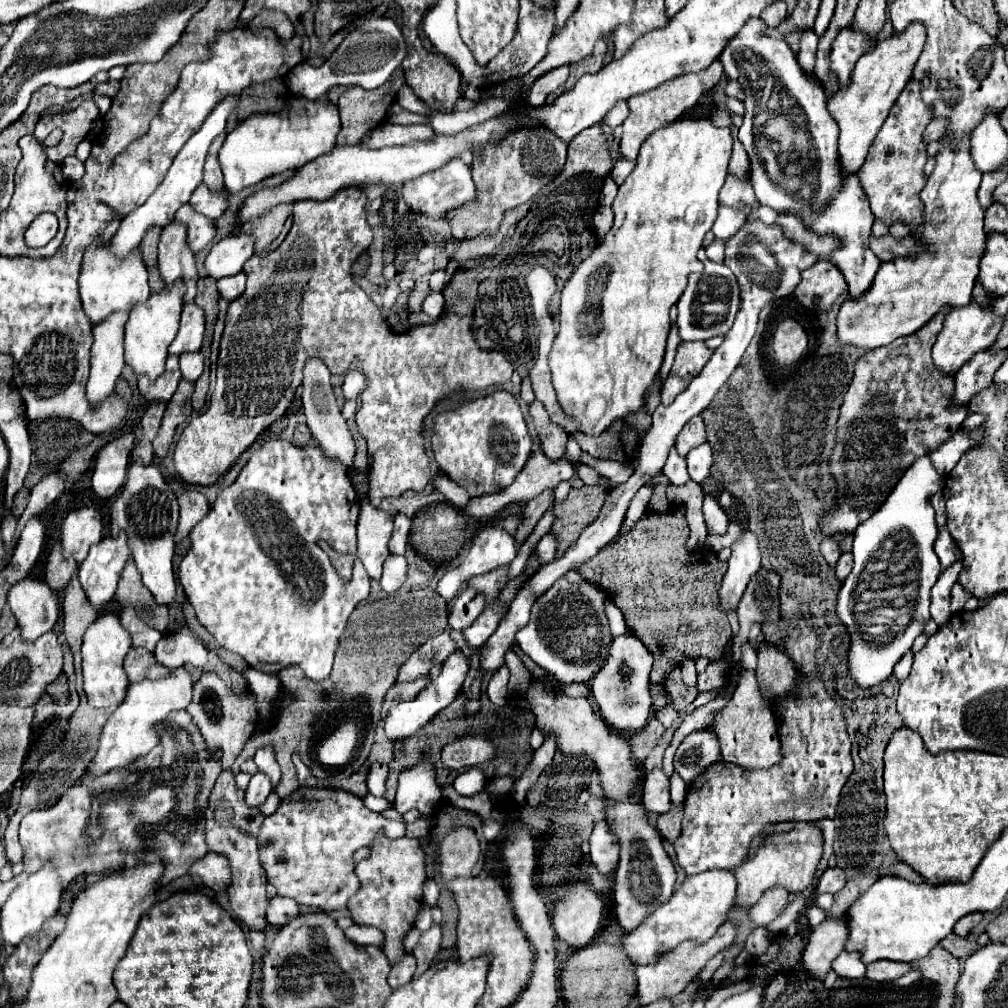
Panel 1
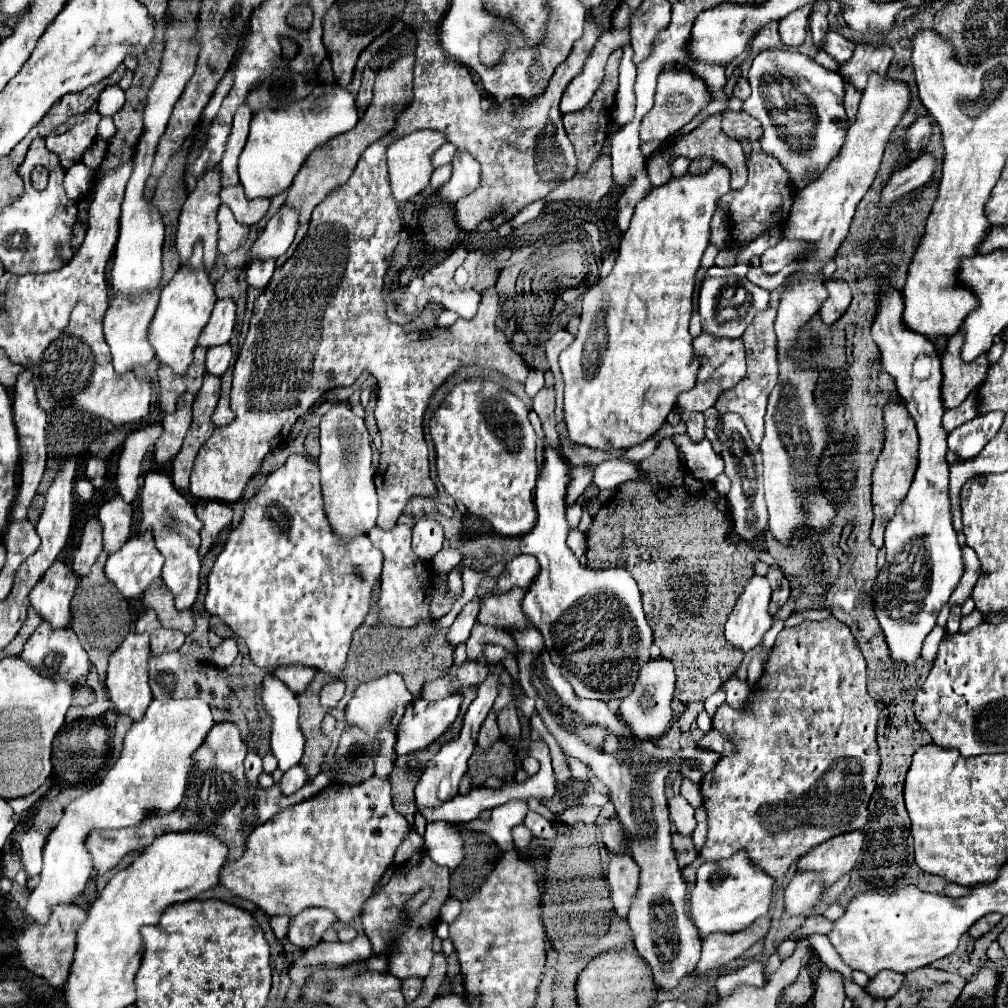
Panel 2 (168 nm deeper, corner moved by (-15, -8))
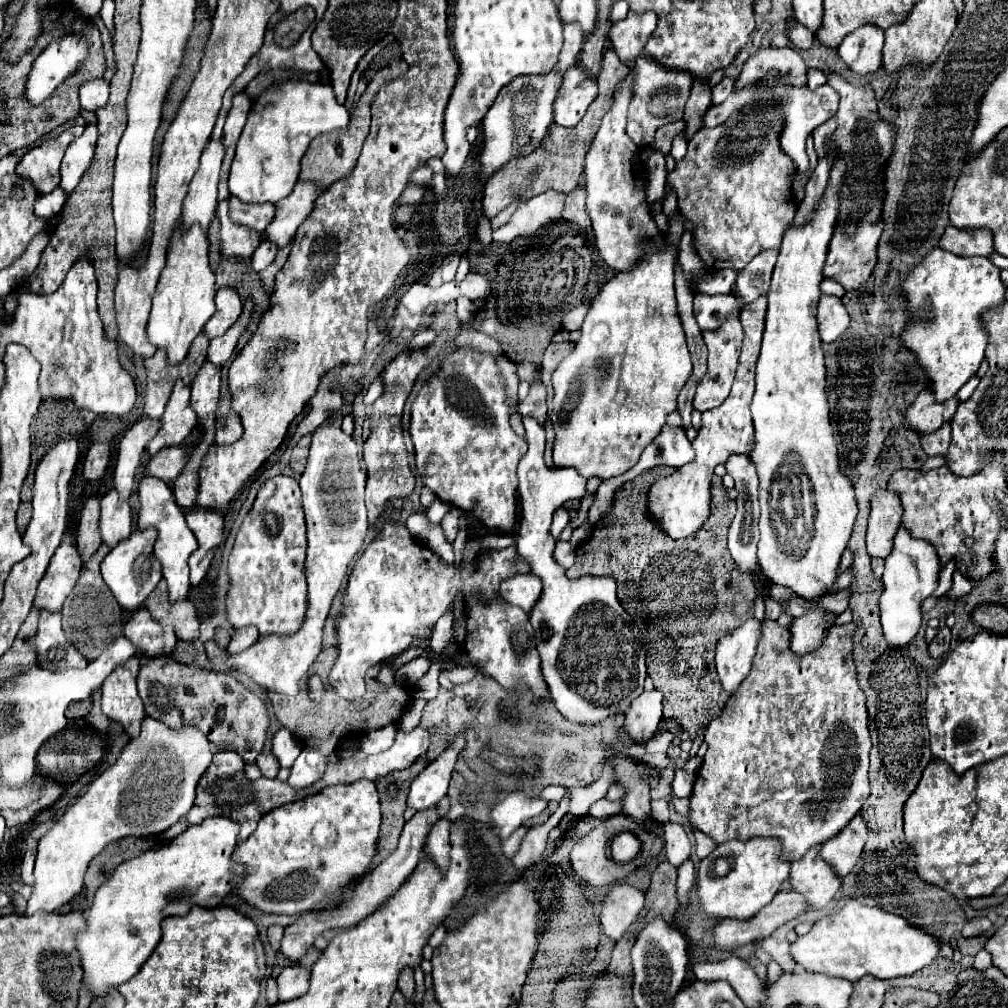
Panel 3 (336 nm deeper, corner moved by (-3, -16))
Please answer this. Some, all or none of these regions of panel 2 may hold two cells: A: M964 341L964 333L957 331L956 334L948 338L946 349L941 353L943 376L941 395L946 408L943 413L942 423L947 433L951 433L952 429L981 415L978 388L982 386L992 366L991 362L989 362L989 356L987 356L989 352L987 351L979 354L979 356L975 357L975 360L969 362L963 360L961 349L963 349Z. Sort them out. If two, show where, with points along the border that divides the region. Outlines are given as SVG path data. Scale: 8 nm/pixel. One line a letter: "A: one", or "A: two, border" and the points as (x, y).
A: two, border (977, 389), (961, 403), (946, 409)

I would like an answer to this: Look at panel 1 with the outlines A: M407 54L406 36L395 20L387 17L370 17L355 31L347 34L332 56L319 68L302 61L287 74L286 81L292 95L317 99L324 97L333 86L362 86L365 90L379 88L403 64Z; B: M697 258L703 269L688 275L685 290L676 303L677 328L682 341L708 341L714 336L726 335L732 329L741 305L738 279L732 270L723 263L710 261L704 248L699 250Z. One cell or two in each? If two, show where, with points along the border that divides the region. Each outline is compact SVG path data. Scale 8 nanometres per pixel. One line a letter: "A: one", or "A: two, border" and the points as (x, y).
A: one
B: one

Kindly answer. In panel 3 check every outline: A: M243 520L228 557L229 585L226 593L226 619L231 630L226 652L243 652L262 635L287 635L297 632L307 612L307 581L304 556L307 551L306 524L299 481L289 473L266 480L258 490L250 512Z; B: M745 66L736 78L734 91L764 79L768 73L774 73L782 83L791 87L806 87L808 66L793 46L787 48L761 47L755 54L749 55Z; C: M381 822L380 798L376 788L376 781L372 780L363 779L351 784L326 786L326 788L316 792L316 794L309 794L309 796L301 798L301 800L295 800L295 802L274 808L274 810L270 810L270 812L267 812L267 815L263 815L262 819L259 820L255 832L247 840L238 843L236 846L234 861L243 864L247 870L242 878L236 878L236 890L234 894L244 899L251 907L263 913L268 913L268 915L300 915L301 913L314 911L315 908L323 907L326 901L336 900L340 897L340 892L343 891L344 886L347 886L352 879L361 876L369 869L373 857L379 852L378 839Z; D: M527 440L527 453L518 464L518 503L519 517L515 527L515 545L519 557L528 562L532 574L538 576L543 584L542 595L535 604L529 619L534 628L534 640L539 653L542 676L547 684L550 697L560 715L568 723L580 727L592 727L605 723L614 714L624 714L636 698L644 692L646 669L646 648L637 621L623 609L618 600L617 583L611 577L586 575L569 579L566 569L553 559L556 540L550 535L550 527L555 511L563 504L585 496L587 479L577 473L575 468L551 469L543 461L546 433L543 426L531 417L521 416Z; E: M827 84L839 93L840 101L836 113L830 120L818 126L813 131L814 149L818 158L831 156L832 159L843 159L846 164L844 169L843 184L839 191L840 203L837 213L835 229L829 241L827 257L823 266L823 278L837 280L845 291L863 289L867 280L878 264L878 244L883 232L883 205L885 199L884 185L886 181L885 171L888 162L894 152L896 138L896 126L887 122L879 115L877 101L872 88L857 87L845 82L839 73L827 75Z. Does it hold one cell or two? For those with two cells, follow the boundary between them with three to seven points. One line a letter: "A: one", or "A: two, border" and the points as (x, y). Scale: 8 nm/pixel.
A: two, border (231, 630), (237, 627), (254, 625), (261, 635)
B: one
C: one
D: one
E: one

